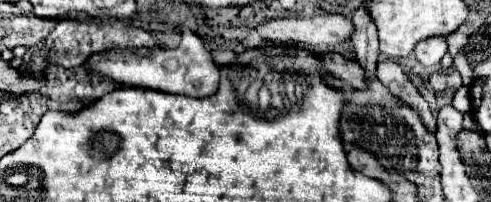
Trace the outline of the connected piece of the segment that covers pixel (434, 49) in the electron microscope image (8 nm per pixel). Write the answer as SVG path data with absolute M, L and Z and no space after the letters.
M426 38L426 42L418 42L418 46L414 46L414 56L424 66L438 66L444 54L446 38Z

